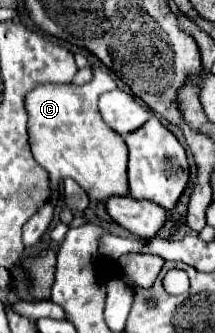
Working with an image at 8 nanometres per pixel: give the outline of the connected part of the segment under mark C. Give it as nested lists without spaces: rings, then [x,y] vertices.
[[[95,68],[92,81],[82,87],[70,87],[68,83],[50,85],[36,87],[26,95],[30,149],[36,163],[50,173],[52,197],[49,202],[52,205],[59,200],[59,187],[66,177],[74,179],[90,199],[96,201],[106,201],[110,195],[128,195],[126,143],[122,135],[110,131],[110,127],[102,123],[102,115],[98,115],[98,95],[114,87],[116,83],[110,75]]]

